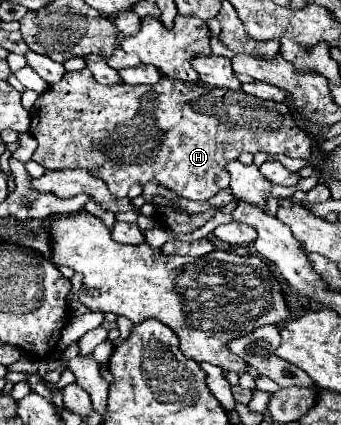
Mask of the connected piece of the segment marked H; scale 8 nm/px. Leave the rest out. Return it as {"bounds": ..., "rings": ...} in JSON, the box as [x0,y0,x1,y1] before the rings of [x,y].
{"bounds":[30,69,314,201],"rings":[[[88,69],[82,71],[68,71],[64,75],[64,79],[60,79],[60,83],[52,85],[50,89],[46,89],[34,103],[32,111],[30,111],[32,123],[30,123],[30,133],[34,135],[34,139],[38,141],[38,149],[32,155],[34,161],[38,161],[40,165],[44,165],[46,169],[86,169],[92,175],[104,179],[108,183],[108,189],[112,189],[112,195],[116,197],[126,197],[130,187],[134,183],[138,185],[146,185],[150,181],[160,183],[164,187],[168,187],[170,191],[174,191],[176,195],[184,197],[184,199],[192,199],[192,201],[208,201],[212,197],[216,197],[216,193],[224,191],[230,187],[230,175],[226,171],[226,165],[230,161],[236,161],[240,153],[266,153],[266,155],[290,155],[290,157],[300,157],[300,159],[308,159],[312,155],[314,149],[314,141],[312,137],[298,127],[294,113],[288,109],[286,103],[274,103],[274,101],[264,101],[264,99],[256,99],[252,95],[246,95],[244,91],[228,91],[228,89],[216,89],[216,87],[202,87],[202,85],[188,85],[188,83],[180,83],[168,77],[162,77],[156,85],[128,85],[128,83],[118,83],[118,85],[100,85],[92,73]]]}

